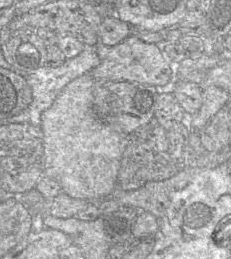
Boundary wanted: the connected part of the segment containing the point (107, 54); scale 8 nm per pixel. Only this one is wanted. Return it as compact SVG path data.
M130 35L114 46L106 46L100 40L95 46L100 58L99 65L91 71L95 80L128 81L163 86L173 80L175 75L176 66L166 57L159 44L147 43Z

